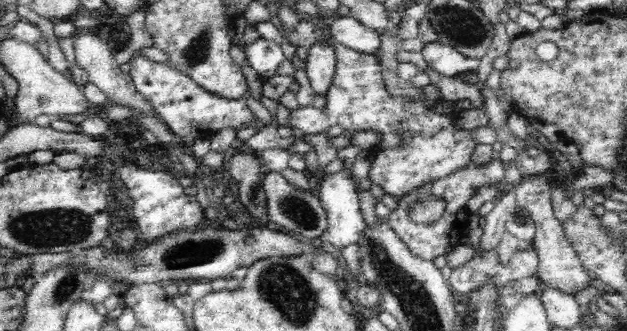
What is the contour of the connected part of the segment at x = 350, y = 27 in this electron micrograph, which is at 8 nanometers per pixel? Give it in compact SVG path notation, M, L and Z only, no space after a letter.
M350 16L332 19L329 27L334 38L352 51L364 55L374 55L374 51L380 47L380 35L360 26L360 23Z

